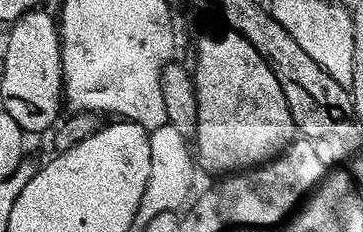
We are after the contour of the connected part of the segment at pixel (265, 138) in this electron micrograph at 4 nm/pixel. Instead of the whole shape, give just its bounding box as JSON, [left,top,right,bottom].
[191,28,298,176]

